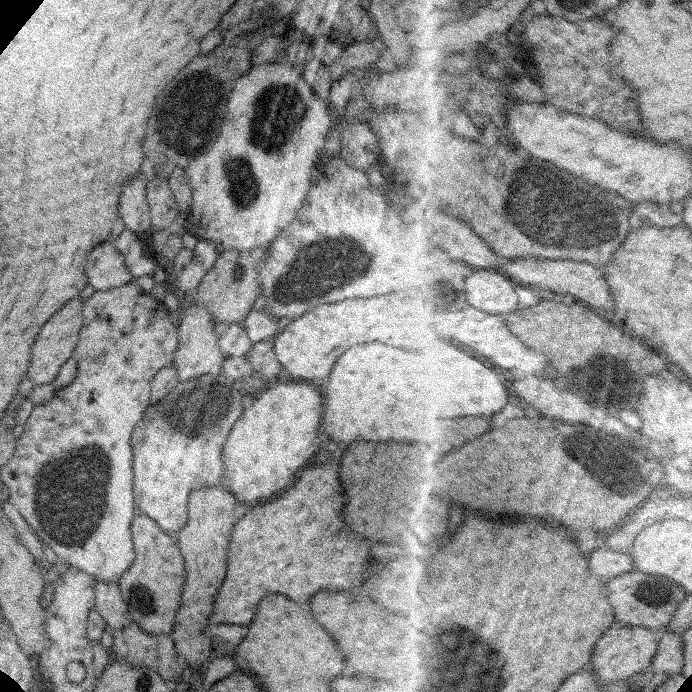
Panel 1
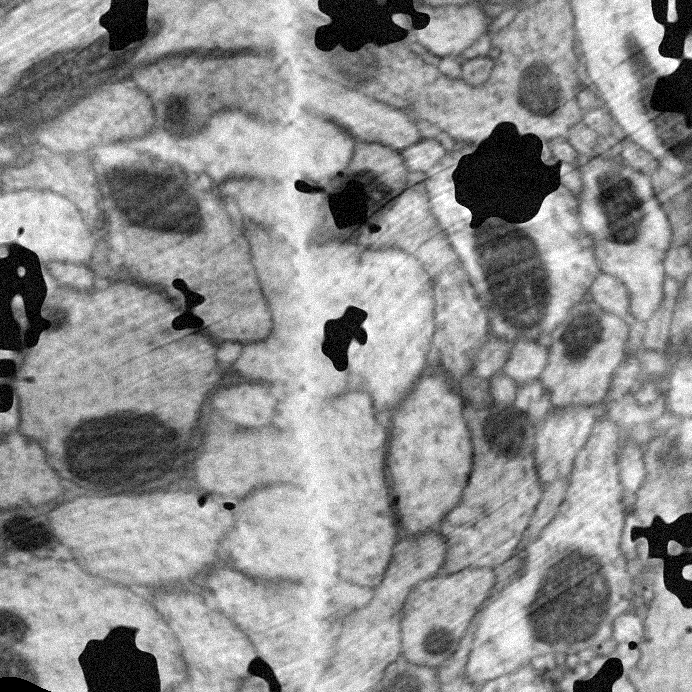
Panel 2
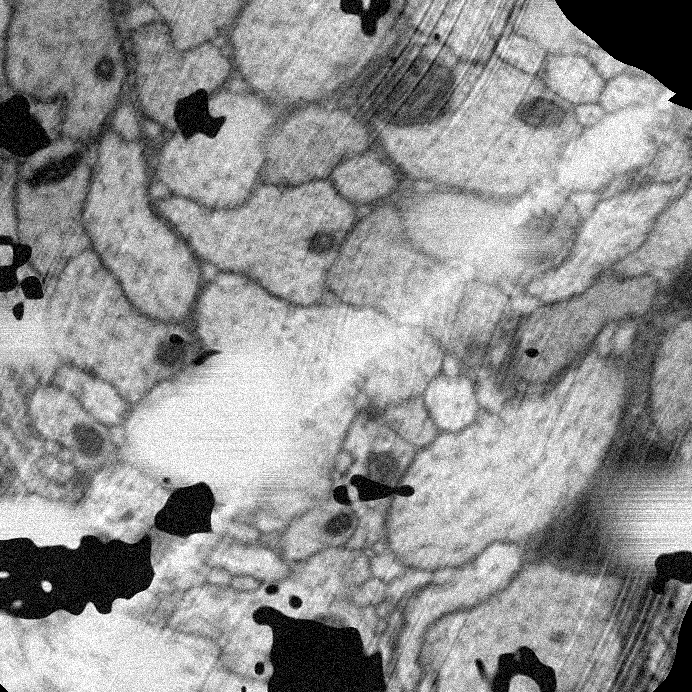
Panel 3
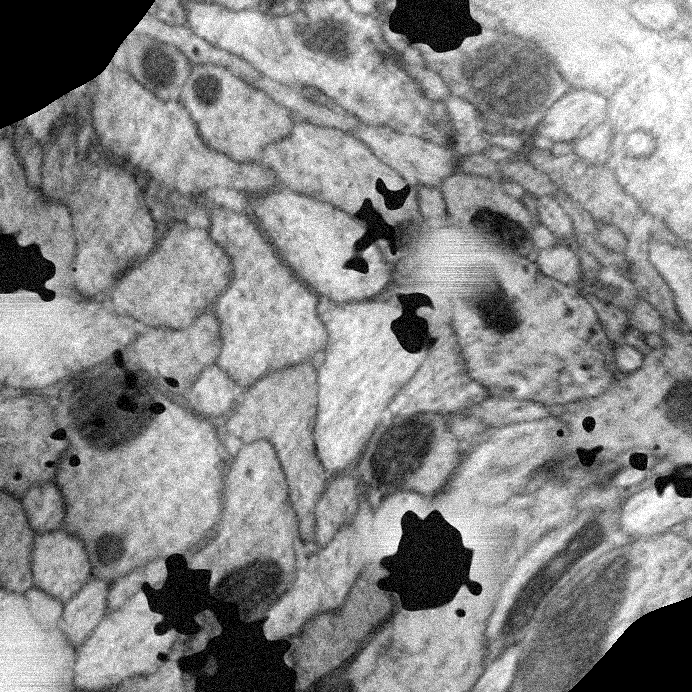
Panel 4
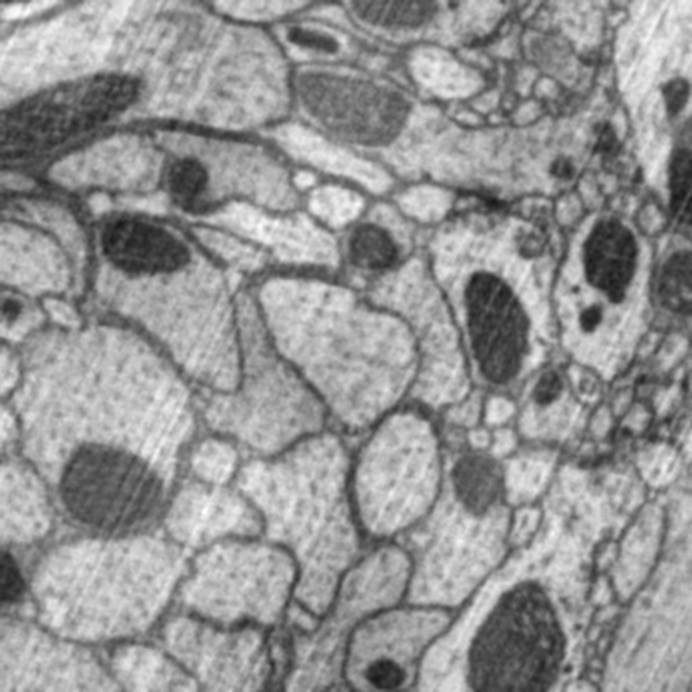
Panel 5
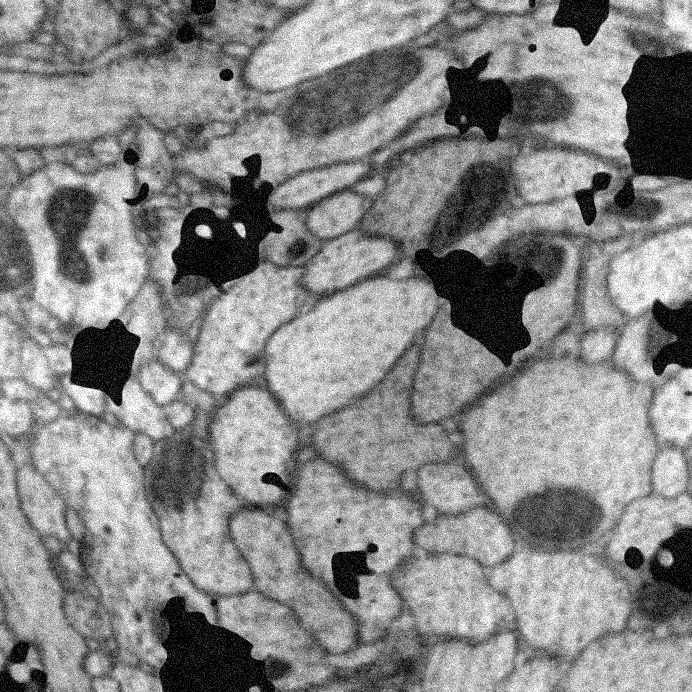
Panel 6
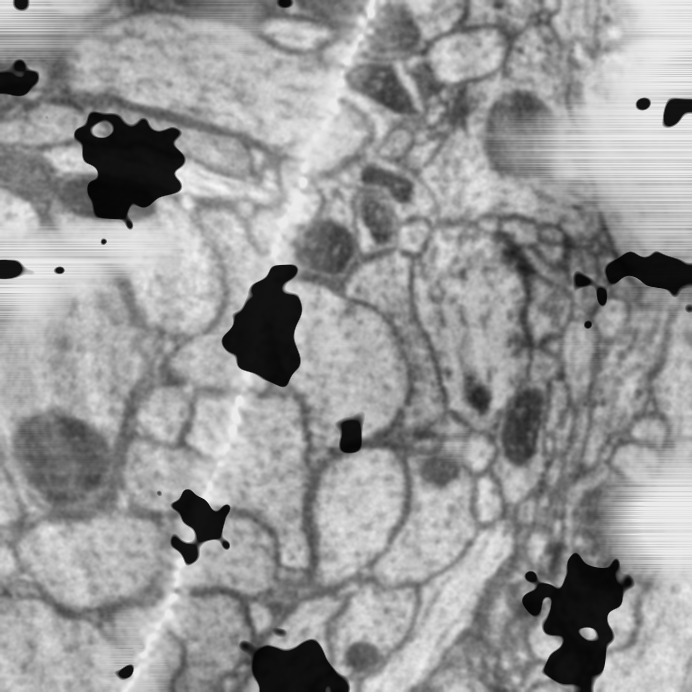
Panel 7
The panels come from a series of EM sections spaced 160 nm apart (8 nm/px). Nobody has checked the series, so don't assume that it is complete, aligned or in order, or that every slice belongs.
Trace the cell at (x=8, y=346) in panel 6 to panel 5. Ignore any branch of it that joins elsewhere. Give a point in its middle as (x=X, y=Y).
(x=667, y=399)

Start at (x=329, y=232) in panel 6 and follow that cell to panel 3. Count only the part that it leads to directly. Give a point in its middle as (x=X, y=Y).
(x=454, y=404)

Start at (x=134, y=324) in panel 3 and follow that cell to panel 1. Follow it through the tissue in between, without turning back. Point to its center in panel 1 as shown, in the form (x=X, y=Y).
(x=178, y=445)

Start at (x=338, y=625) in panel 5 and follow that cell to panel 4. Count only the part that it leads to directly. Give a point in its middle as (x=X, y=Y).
(x=169, y=146)

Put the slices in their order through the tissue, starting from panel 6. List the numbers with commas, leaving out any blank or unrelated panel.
6, 1, 5, 2, 4, 7, 3

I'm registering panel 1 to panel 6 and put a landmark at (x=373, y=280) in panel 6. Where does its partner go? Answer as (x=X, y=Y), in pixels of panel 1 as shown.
(x=469, y=358)

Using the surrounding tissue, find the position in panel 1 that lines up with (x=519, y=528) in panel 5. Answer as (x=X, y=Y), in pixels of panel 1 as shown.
(x=151, y=412)

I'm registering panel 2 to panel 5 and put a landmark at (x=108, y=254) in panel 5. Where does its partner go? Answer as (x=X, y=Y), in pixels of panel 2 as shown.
(x=130, y=228)

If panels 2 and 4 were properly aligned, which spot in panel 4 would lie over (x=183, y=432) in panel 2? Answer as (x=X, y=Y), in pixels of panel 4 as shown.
(x=157, y=382)

